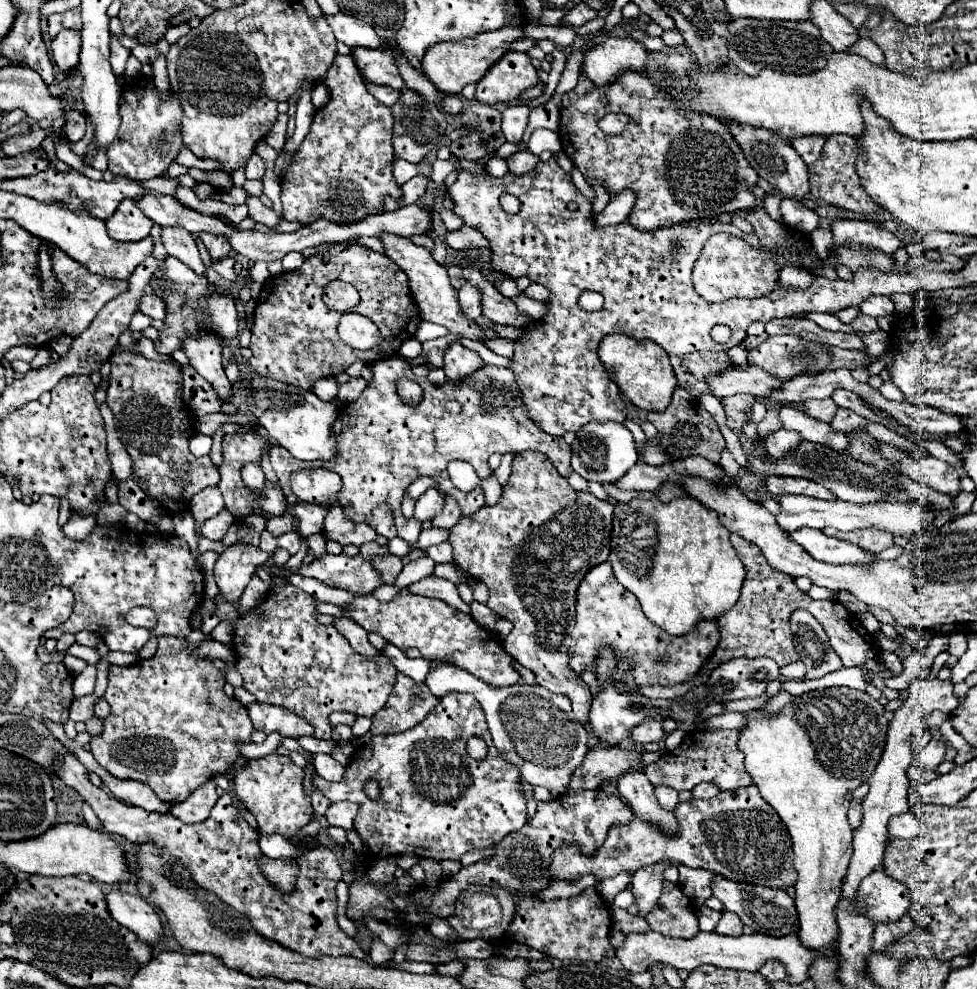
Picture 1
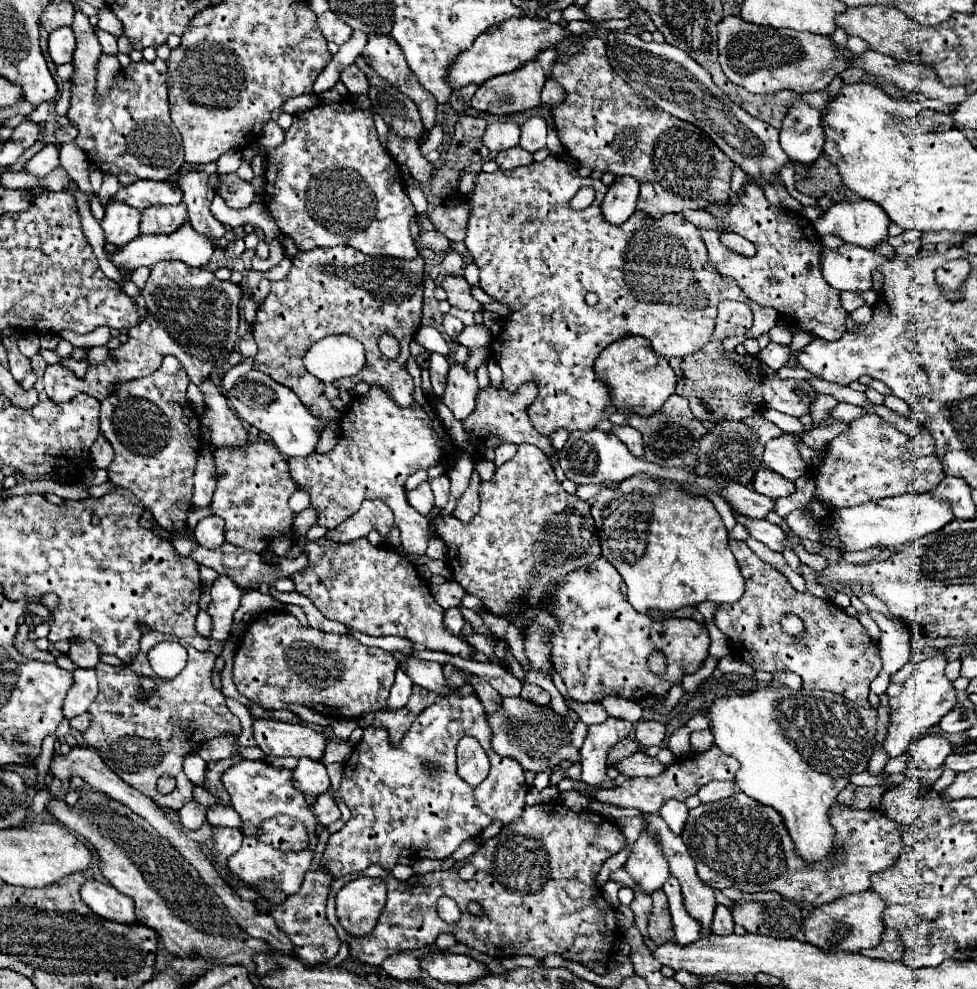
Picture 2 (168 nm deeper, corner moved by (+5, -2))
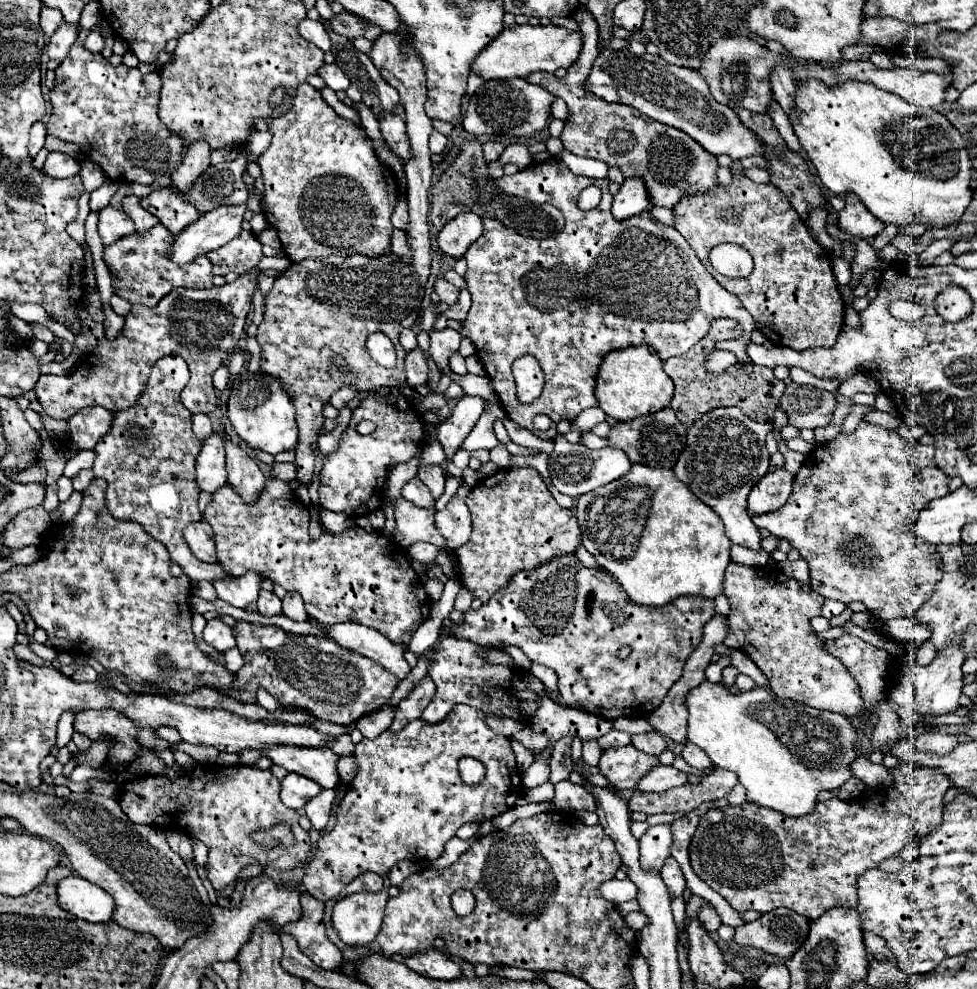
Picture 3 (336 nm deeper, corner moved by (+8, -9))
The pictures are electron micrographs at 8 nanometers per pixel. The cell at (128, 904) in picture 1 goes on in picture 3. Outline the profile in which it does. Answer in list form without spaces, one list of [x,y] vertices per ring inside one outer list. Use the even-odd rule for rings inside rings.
[[[73,875],[59,881],[57,893],[59,893],[59,905],[79,919],[91,923],[107,923],[113,919],[115,899],[101,887],[81,877]]]

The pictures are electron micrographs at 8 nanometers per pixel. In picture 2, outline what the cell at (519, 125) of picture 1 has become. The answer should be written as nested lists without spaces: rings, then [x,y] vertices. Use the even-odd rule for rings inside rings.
[[[494,122],[486,128],[482,142],[490,152],[502,152],[518,146],[518,140],[520,140],[520,126],[512,122]]]

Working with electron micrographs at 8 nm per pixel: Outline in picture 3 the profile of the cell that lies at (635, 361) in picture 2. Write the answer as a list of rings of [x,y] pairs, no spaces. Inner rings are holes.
[[[637,345],[617,349],[605,355],[597,371],[595,395],[599,399],[599,407],[609,417],[617,421],[631,421],[635,417],[669,407],[669,401],[673,397],[673,383],[669,375],[663,371],[663,361],[655,355],[655,351],[647,345]]]

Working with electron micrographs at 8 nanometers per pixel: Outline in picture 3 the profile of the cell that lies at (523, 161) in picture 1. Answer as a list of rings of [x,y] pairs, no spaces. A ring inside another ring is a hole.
[[[515,143],[515,145],[505,147],[503,155],[499,157],[499,163],[501,163],[501,165],[513,163],[513,165],[517,165],[519,169],[525,169],[525,167],[529,167],[529,165],[533,163],[533,159],[531,159],[531,153],[527,151],[527,147],[525,147],[525,145]]]

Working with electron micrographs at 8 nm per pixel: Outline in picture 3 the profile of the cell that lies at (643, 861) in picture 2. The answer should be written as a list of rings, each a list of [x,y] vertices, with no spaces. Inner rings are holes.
[[[655,825],[645,831],[639,839],[639,863],[645,871],[661,871],[671,851],[671,829],[669,825]]]

